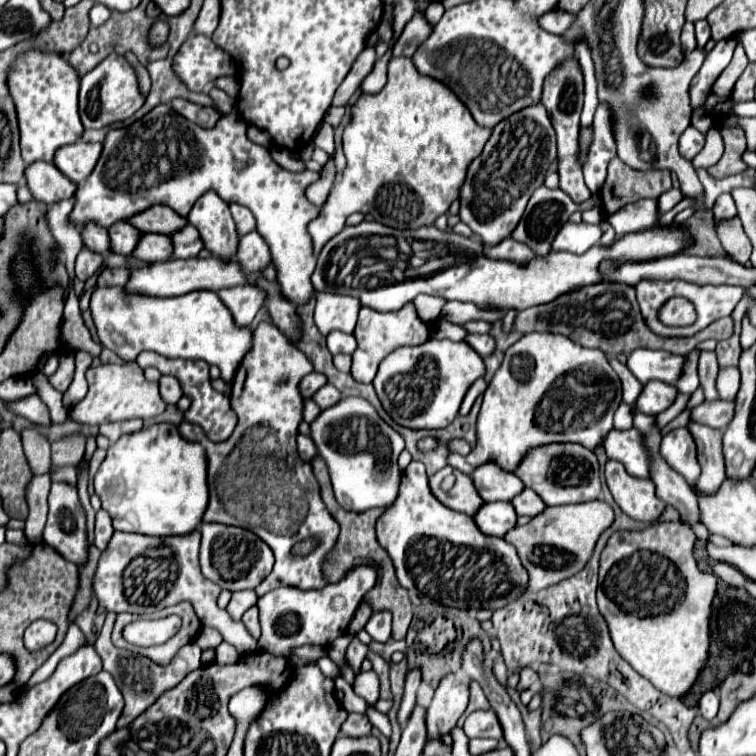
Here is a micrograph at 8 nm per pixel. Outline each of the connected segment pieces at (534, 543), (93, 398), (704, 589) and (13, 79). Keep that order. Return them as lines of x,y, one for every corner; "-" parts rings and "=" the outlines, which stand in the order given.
596,499
596,501
588,501
588,503
578,503
578,505
560,505
560,507
546,507
544,513
540,513
538,517
532,517
528,525
522,525
522,527
514,527
510,533
506,533
506,541
510,541
520,557
522,557
522,563
526,565
528,573
530,573
530,589
526,591
536,591
536,589
546,589
550,585
556,585
564,579
570,579
574,577
576,573
580,573
592,553
594,553
594,547
596,547
596,541
598,537
614,523
614,511
608,503
=
98,365
86,373
88,395
68,409
68,417
80,425
104,425
128,419
150,419
164,413
166,403
158,393
158,383
148,383
142,369
134,365
=
668,521
648,525
644,533
622,531
610,537
600,559
600,581
598,581
598,609
606,617
610,635
616,651
624,661
630,663
644,679
648,679
658,691
682,699
698,681
706,669
710,649
710,613
716,597
716,575
698,569
692,555
696,535
680,523
=
30,51
18,57
10,71
10,95
16,101
20,119
20,147
26,165
36,161
52,163
60,147
76,143
82,137
78,117
78,75
62,55

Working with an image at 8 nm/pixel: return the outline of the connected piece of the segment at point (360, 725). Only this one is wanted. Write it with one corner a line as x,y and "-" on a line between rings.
350,713
342,725
342,735
364,737
370,733
370,729
372,729
372,723
368,721
368,717
364,713

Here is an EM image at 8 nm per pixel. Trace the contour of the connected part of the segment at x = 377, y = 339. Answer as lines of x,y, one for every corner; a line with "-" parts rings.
406,303
402,309
398,311
376,311
370,307
362,307
360,309
360,317
358,317
358,325
354,331
354,337
358,341
358,349
352,355
352,377
356,381
362,383
372,383
380,361
392,353
398,347
404,345
422,345
430,339
432,333
432,323
426,323
418,317
414,303

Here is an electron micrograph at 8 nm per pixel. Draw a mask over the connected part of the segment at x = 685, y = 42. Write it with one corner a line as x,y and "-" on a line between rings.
686,23
684,29
682,29
682,49
686,53
696,49
696,35
694,35
694,25
692,23

